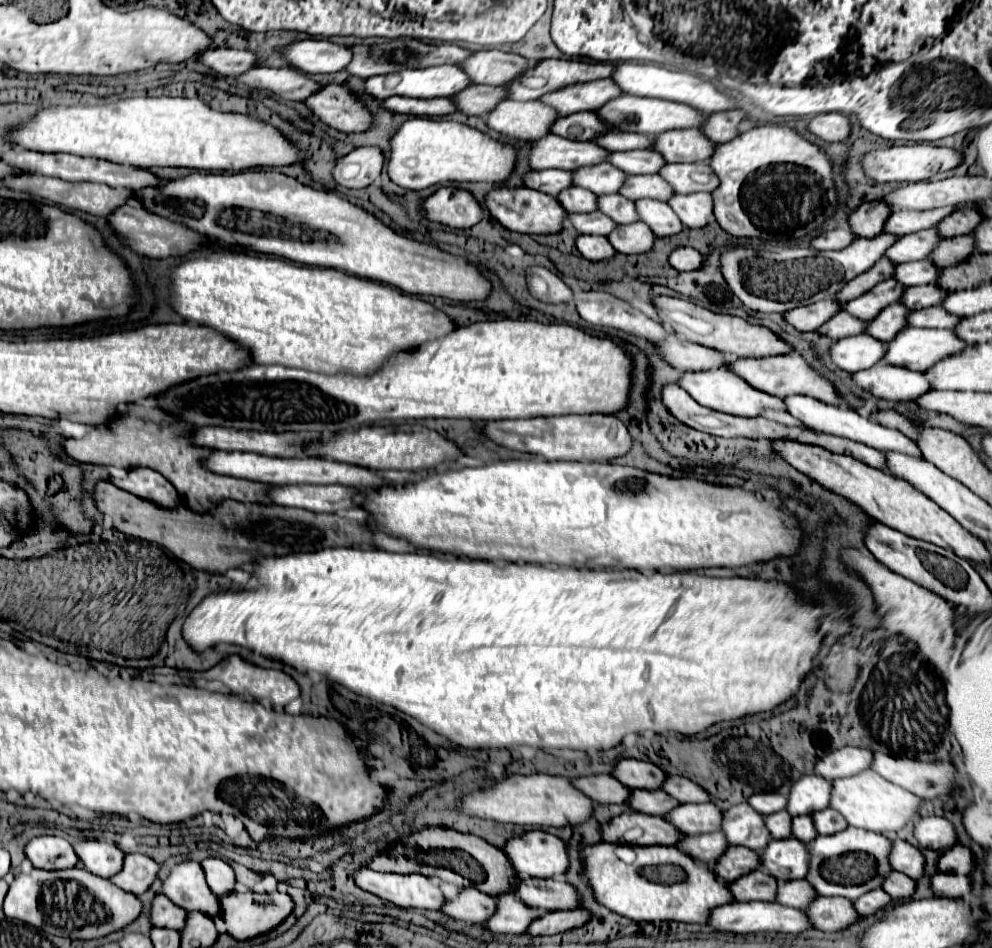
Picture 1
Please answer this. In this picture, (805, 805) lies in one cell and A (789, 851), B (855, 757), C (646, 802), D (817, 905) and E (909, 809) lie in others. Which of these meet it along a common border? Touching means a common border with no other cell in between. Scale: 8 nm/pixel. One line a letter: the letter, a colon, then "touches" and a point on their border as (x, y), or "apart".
A: apart
B: touches (821, 776)
C: apart
D: apart
E: touches (830, 794)

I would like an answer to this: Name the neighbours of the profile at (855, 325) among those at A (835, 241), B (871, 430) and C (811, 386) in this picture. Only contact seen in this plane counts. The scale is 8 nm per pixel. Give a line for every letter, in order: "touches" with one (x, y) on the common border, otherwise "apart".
A: apart
B: apart
C: apart

